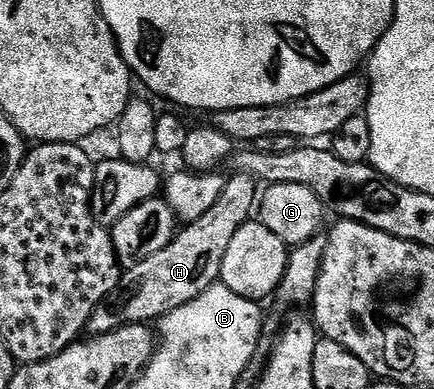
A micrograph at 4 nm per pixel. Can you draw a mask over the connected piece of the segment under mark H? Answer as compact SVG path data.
M231 174L224 185L224 193L220 193L216 205L212 205L204 217L185 224L175 234L174 240L164 245L160 253L152 253L148 261L140 261L136 266L123 270L117 289L108 293L108 297L104 297L104 301L92 309L85 334L103 335L130 323L150 325L172 313L172 309L180 309L180 305L188 305L188 301L200 297L200 293L219 282L224 253L228 253L228 245L238 230L251 222L259 198L260 187L255 179L247 175Z

